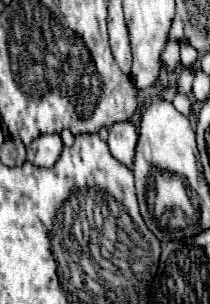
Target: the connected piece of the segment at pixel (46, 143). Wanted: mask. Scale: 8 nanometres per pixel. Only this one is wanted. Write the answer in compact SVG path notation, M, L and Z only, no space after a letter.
M40 135L28 147L28 161L36 167L52 167L62 153L60 135Z

